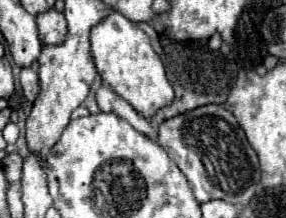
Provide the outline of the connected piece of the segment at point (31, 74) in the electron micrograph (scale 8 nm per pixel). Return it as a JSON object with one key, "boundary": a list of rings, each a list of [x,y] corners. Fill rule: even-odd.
{"boundary":[[[23,67],[21,69],[21,75],[19,75],[19,81],[21,81],[21,87],[23,87],[23,93],[29,101],[33,101],[37,97],[37,91],[39,91],[39,77],[37,77],[37,71],[33,67]]]}

